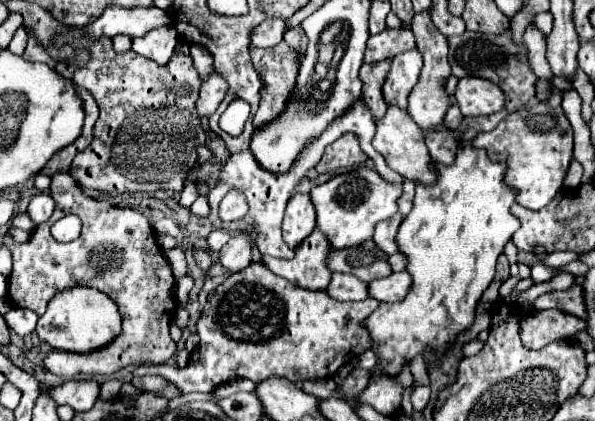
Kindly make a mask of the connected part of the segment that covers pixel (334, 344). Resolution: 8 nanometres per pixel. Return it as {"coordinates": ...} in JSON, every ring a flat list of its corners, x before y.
{"coordinates":[[253,261,245,271,233,273,227,277,207,299,207,305,201,313,201,317,195,323,197,335,201,339,197,357,189,361,189,365,183,369,169,367,169,365,139,365,133,375,161,375,165,381,173,383,179,391,191,393,191,391,213,391,217,385,223,385,227,381,233,381,235,377,245,377,255,383,261,379,267,379,269,375,281,375,289,379,291,383,297,381,317,381,327,379,337,373,339,367,351,363,357,355,371,349,373,341,369,339,365,327,361,321,371,315,379,307,379,301,367,297,363,301,335,301,325,295,325,291,309,291,301,289,283,277,277,277,271,273,261,261]]}

